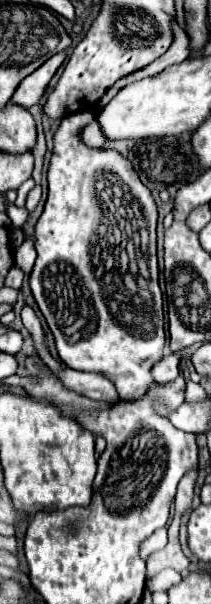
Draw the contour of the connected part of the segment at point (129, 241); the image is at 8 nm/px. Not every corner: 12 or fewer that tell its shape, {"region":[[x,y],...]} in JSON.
{"region":[[64,116],[34,228],[62,364],[142,398],[164,356],[156,202]]}

